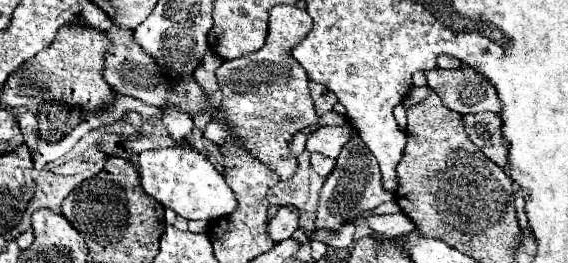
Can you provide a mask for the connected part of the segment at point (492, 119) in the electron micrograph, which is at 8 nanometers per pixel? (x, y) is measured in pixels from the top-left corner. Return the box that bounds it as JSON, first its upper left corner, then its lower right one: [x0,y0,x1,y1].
[463,112,507,166]

